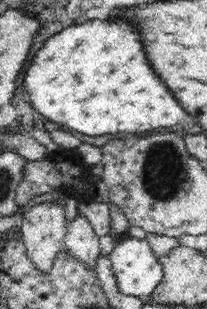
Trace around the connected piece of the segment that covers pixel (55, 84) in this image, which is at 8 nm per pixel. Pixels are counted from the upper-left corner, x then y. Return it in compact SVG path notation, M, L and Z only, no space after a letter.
M100 19L62 29L44 42L22 73L22 89L30 101L30 107L44 119L68 133L82 133L88 137L102 137L108 133L142 134L180 125L186 117L168 89L164 89L164 83L156 79L156 73L152 73L148 61L144 61L136 33L132 33L132 29L124 29L124 25L108 25L108 21Z

